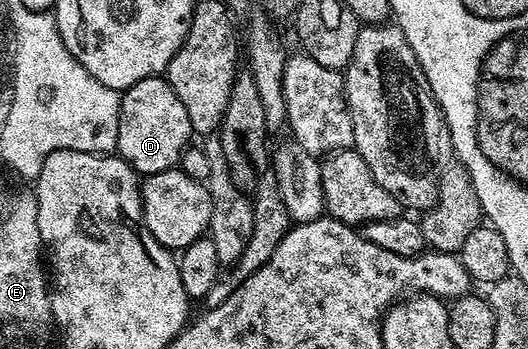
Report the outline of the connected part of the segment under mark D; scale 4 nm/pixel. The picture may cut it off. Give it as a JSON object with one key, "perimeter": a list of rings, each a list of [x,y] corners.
{"perimeter":[[[166,76],[146,77],[126,86],[119,102],[119,130],[115,149],[136,173],[150,175],[176,168],[179,156],[188,148],[190,141],[187,140],[192,140],[192,137],[189,111],[185,111],[181,99],[177,99],[177,91],[173,91]]]}

